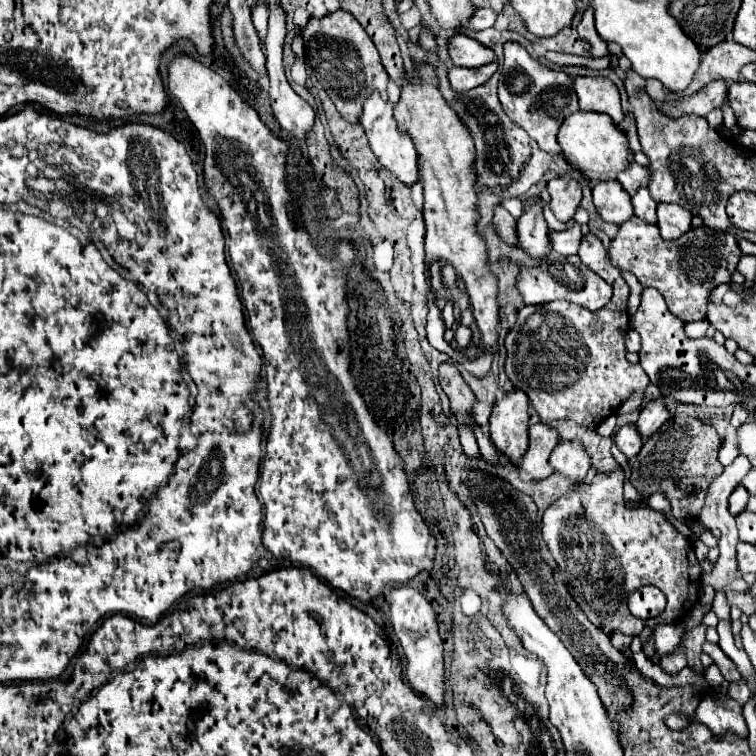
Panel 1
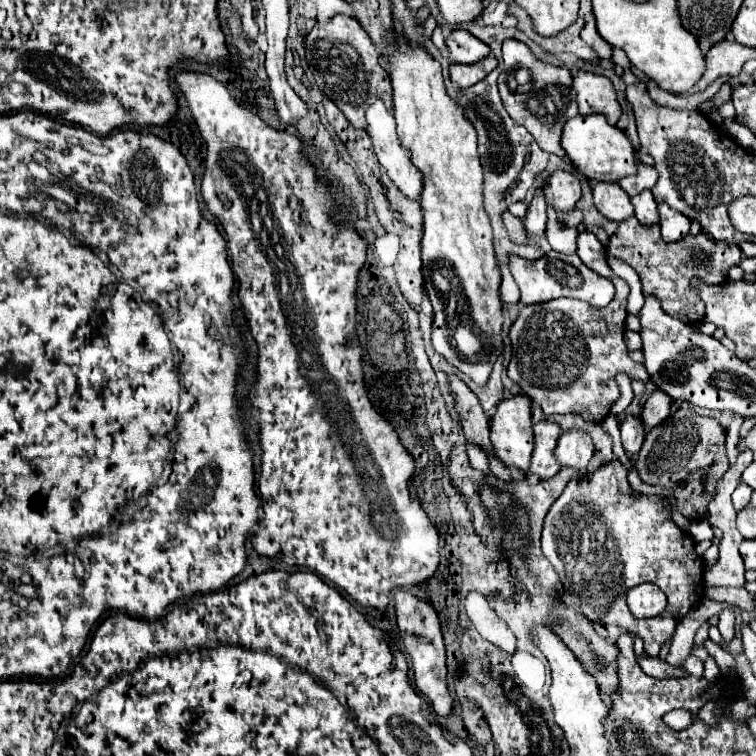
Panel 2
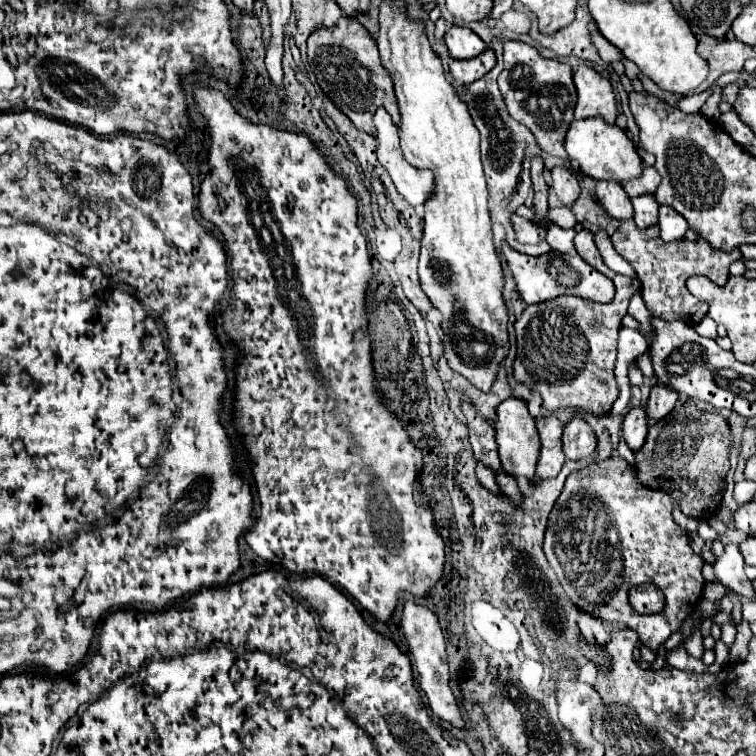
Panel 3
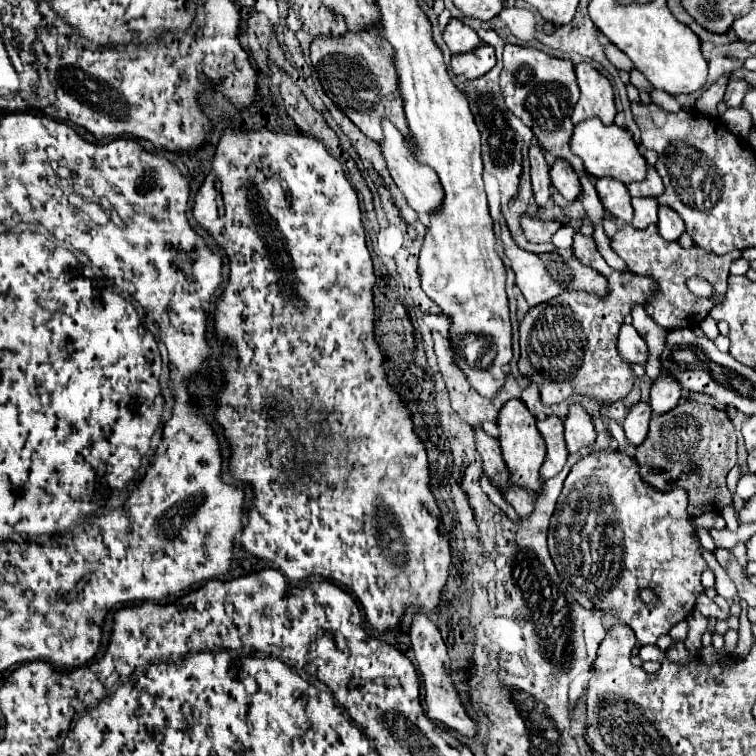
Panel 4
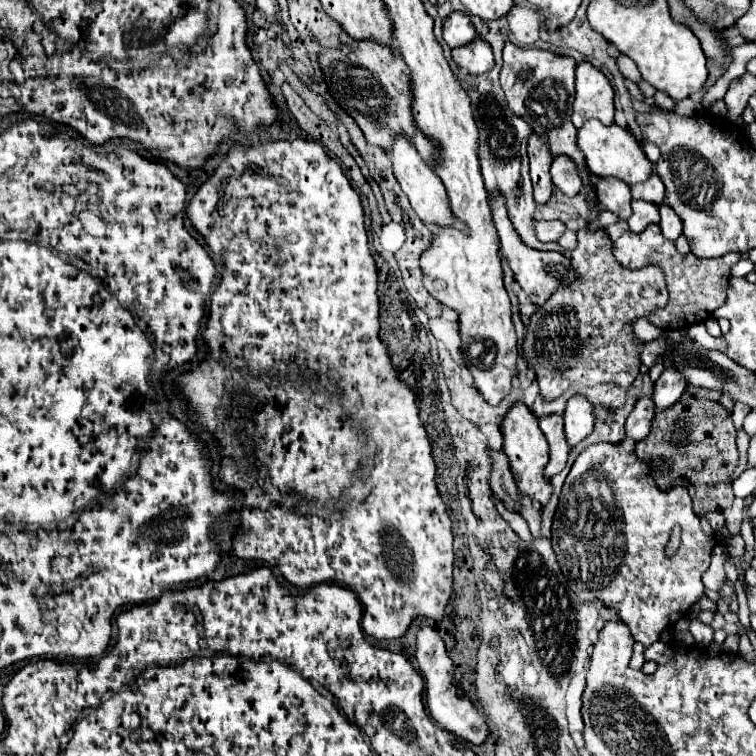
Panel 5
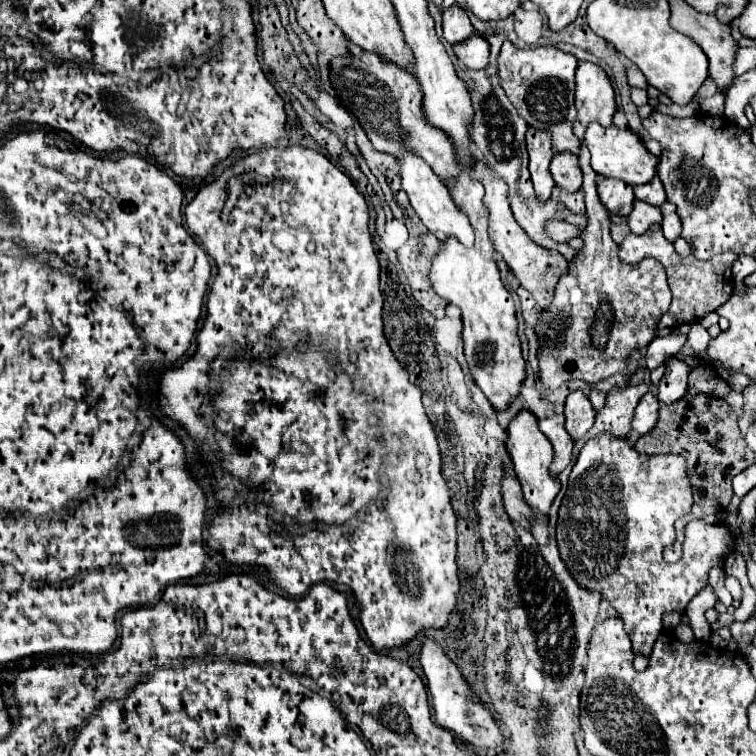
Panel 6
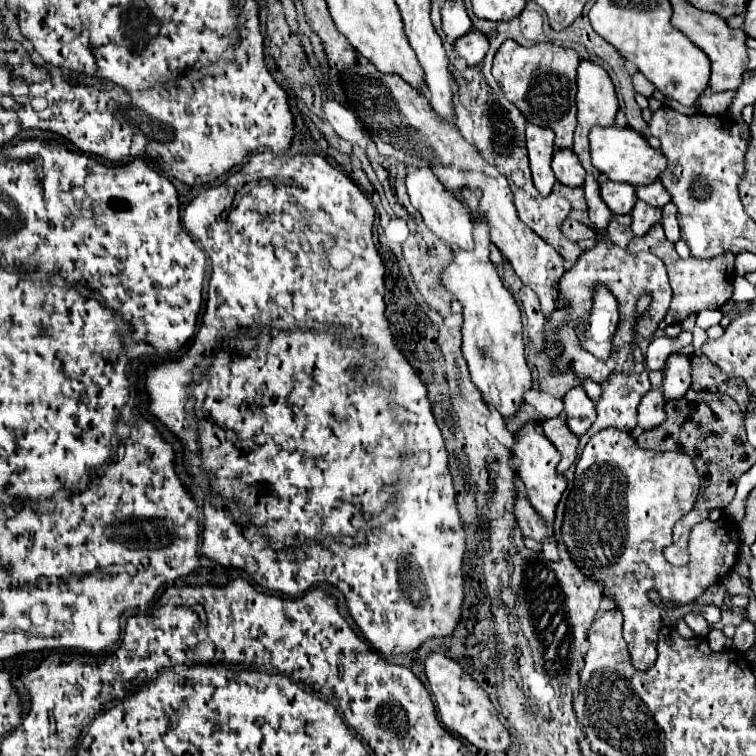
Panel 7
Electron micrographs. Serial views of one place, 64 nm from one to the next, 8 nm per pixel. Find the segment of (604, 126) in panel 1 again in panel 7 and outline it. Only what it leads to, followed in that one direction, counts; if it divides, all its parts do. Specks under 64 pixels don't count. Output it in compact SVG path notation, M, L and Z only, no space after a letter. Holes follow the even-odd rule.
M594 128L590 132L590 152L592 164L614 182L626 182L632 186L646 186L658 180L662 170L666 170L666 156L662 150L652 148L646 138L632 128Z

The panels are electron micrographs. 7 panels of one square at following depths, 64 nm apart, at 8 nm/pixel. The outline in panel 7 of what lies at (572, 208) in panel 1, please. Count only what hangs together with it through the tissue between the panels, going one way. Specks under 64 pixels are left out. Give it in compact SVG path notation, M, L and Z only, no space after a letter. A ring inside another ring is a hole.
M570 148L554 152L552 170L554 170L558 182L562 182L566 186L576 188L576 186L582 186L582 182L584 182L584 168L582 168L578 156Z

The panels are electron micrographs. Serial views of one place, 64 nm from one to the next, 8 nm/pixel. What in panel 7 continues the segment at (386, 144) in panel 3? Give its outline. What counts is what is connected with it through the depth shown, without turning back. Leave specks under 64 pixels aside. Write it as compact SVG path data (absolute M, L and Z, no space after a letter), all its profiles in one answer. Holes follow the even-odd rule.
M408 168L408 178L406 178L406 188L410 202L416 206L416 210L422 214L426 226L448 246L452 248L462 248L470 250L474 248L472 240L472 220L470 220L470 210L450 194L442 182L434 176L430 168Z

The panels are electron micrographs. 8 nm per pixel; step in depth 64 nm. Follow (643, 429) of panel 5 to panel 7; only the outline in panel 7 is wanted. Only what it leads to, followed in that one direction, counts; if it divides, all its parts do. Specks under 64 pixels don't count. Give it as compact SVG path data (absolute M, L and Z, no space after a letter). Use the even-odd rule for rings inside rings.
M660 388L650 390L638 406L638 426L642 426L644 430L650 430L650 428L662 424L666 420L664 406L666 406L666 398L664 398L662 390Z

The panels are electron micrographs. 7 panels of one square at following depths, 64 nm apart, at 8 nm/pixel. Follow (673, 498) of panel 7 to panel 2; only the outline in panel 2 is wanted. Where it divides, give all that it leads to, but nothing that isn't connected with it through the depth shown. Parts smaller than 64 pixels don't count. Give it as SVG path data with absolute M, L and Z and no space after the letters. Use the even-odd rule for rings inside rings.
M620 460L566 484L546 516L542 552L558 572L568 600L578 612L596 624L622 626L640 636L649 657L657 657L660 646L672 638L678 620L696 604L698 592L702 598L704 568L694 550L694 540L672 522L662 498L636 496ZM590 542L594 550L608 552L596 552L592 558ZM642 582L658 584L668 596L666 610L656 618L634 618L626 606L628 590Z

